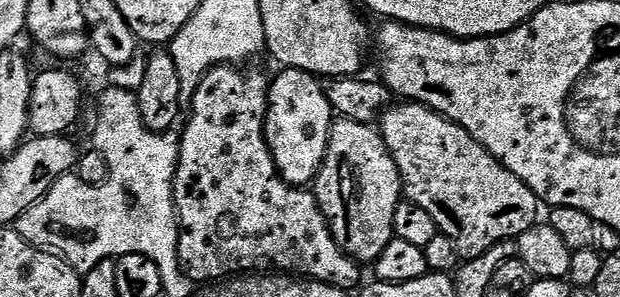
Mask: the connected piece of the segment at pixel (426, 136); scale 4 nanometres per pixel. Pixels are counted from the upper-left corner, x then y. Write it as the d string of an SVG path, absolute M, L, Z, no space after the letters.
M415 102L397 103L380 117L378 131L398 166L403 195L429 212L439 235L450 238L456 252L464 260L478 258L504 240L515 240L530 230L530 226L538 223L539 216L536 215L542 211L542 205L536 195L517 176L510 174L506 166L497 162L481 144L474 142L474 138L470 138L462 126L447 120L434 109Z

